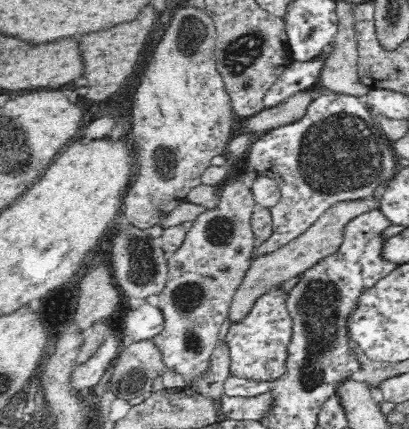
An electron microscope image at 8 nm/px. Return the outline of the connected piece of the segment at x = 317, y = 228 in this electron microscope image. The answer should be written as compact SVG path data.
M374 194L357 199L343 200L334 203L323 215L320 215L306 230L287 243L269 251L256 251L248 274L234 295L229 311L229 325L231 328L243 324L247 315L257 303L257 299L265 296L269 291L279 288L285 281L297 277L302 271L317 263L322 257L332 254L342 242L344 225L353 219L353 216L365 213L377 207L377 197Z

